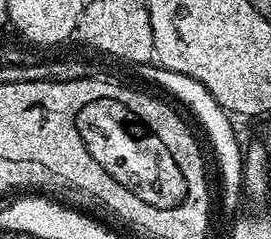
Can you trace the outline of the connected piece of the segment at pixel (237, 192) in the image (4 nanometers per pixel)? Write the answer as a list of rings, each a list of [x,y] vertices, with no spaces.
[[[147,65],[142,68],[144,77],[159,85],[167,92],[171,93],[179,102],[183,103],[198,119],[207,133],[207,137],[216,155],[215,159],[219,165],[221,175],[221,185],[223,187],[223,205],[229,210],[236,209],[239,197],[242,196],[243,188],[243,149],[237,141],[237,135],[231,122],[232,118],[228,112],[224,111],[218,102],[211,97],[211,93],[199,81],[187,77],[186,74],[175,73],[160,65]]]

